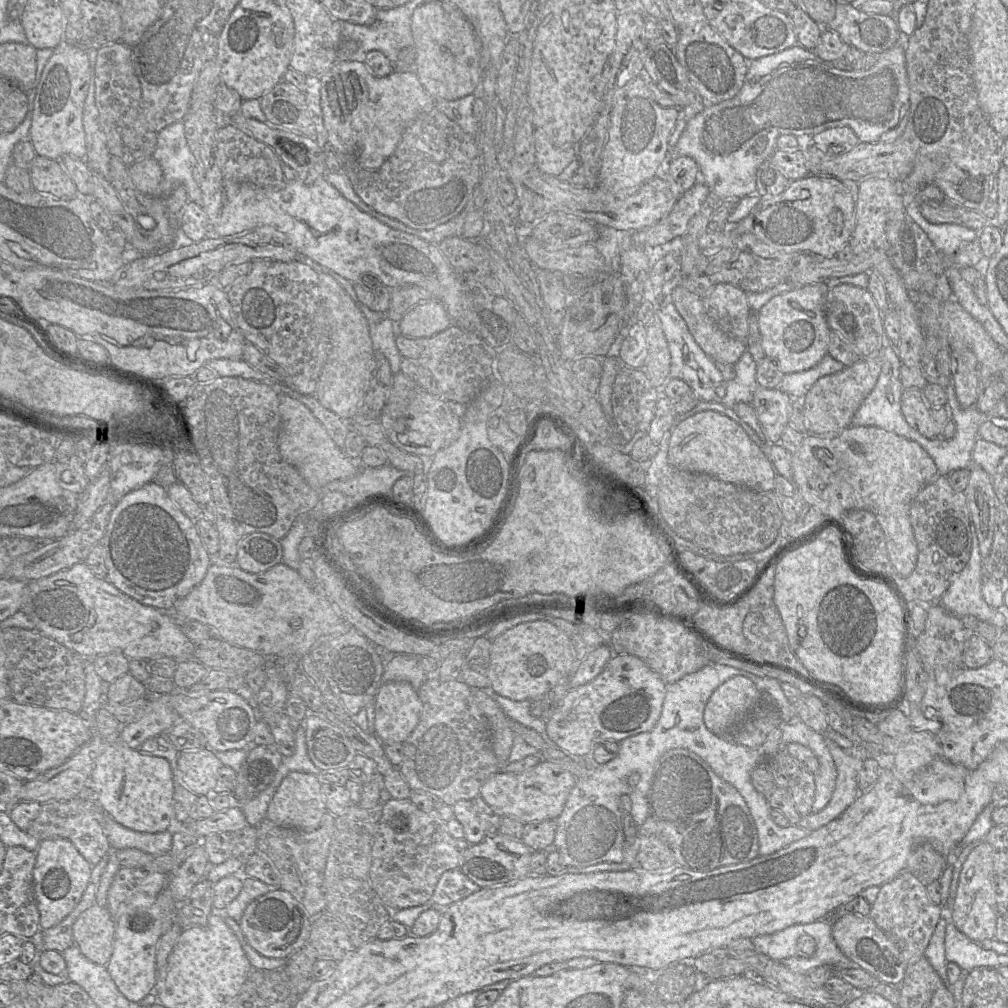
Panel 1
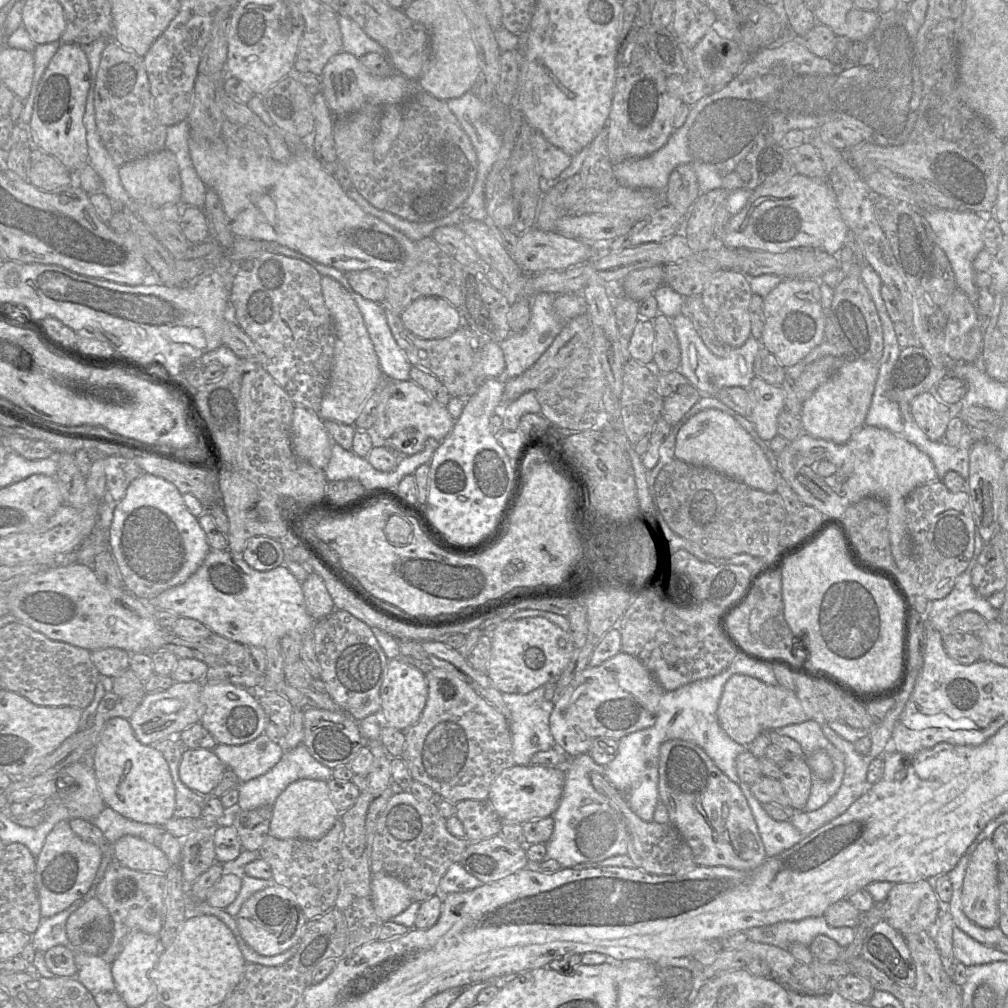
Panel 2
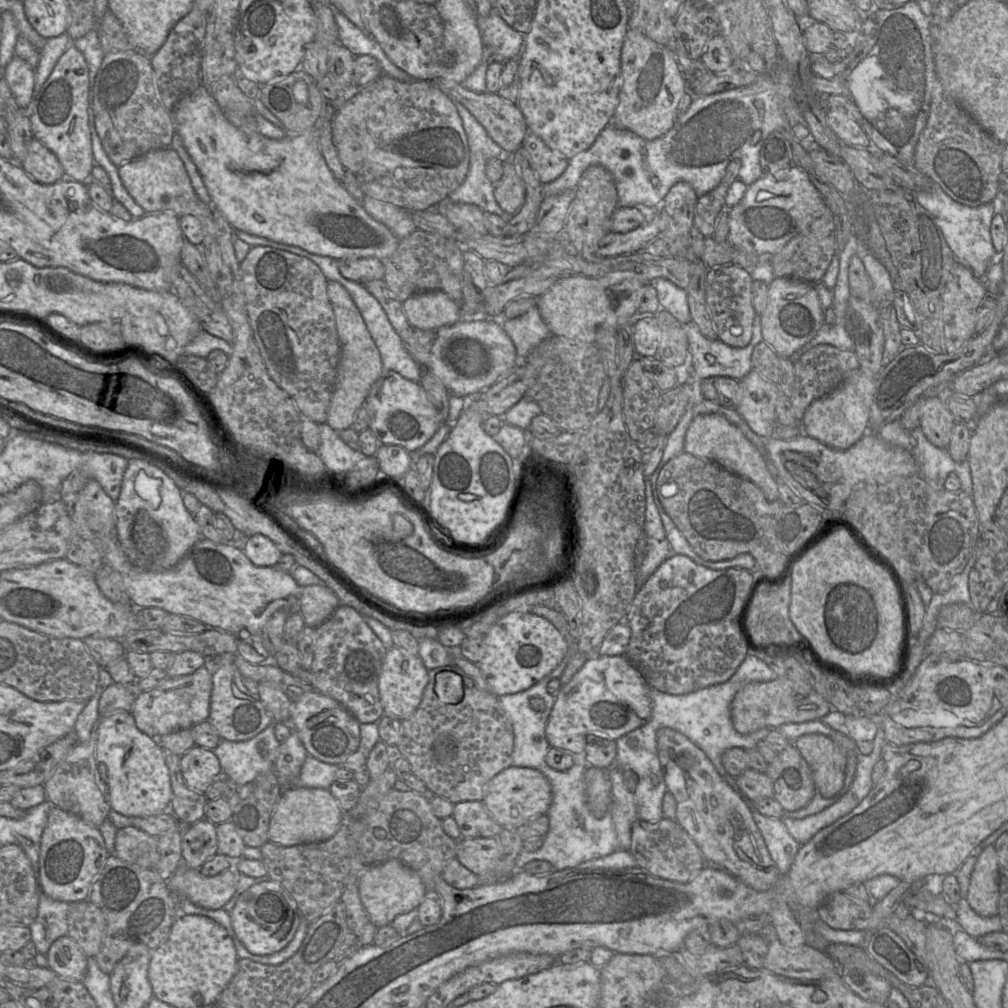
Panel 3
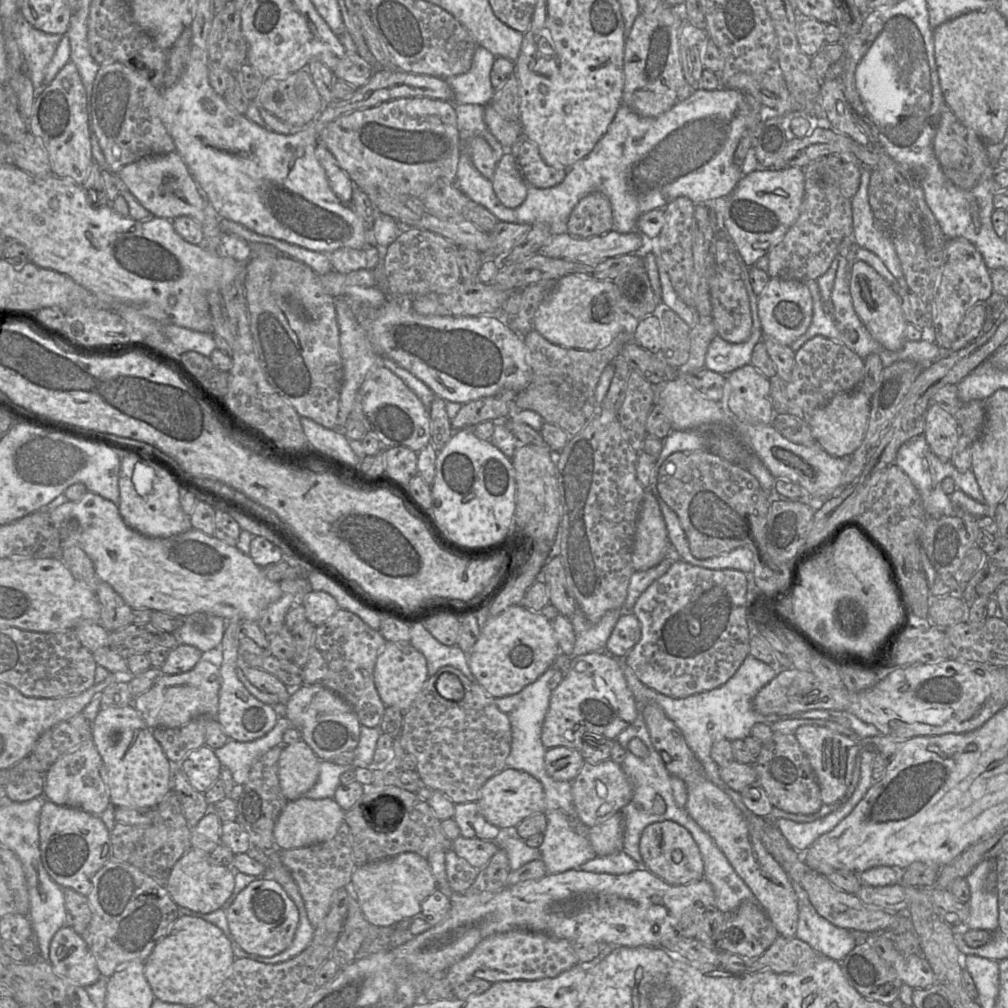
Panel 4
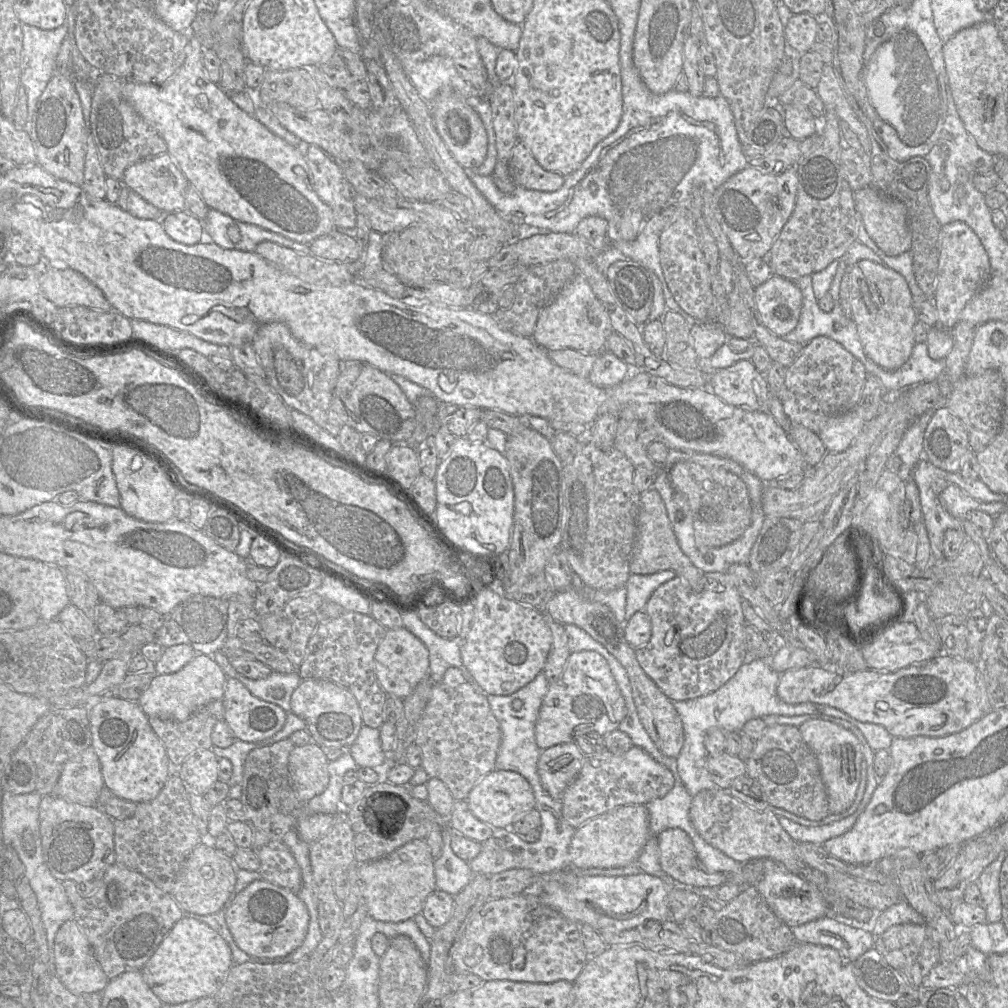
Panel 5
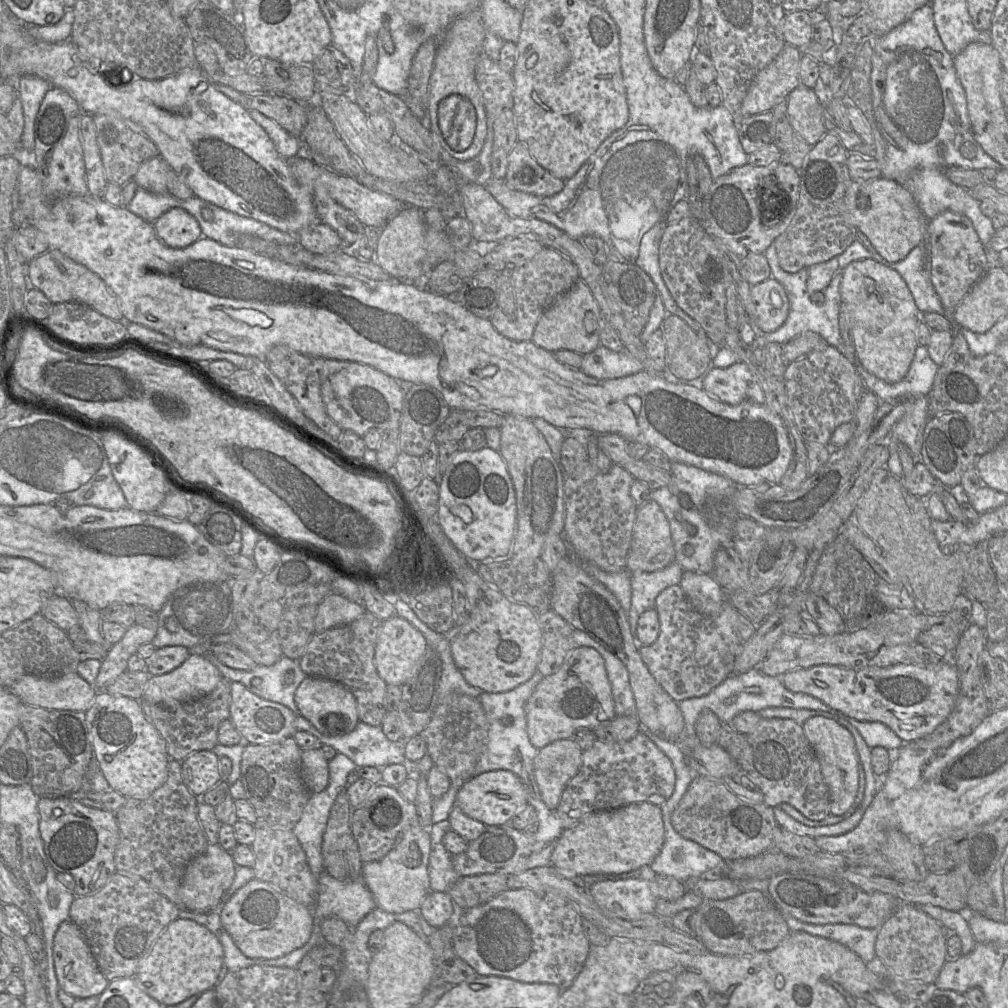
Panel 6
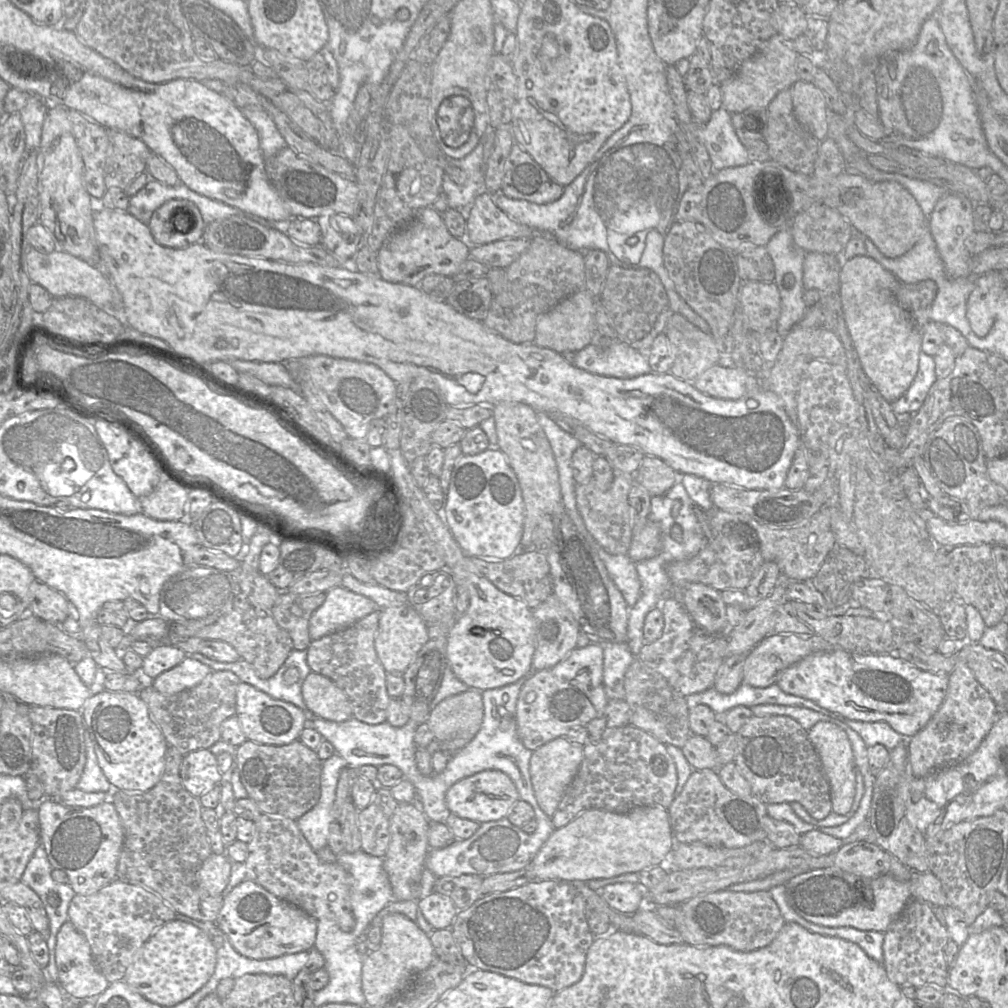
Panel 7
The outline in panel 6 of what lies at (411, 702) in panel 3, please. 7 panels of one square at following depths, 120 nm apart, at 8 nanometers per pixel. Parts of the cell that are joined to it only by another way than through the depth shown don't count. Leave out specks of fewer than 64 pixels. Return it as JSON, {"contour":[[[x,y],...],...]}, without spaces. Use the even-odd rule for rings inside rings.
{"contour":[[[395,615],[384,620],[375,647],[375,665],[379,676],[387,684],[404,684],[414,674],[428,647],[425,636],[406,619]]]}

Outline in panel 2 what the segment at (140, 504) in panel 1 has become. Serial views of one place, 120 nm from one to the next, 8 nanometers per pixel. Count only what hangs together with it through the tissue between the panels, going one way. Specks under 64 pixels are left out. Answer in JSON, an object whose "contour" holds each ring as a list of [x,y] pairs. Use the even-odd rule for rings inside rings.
{"contour":[[[143,473],[140,477],[131,482],[122,500],[114,507],[113,519],[109,528],[109,550],[119,568],[123,588],[140,600],[151,601],[165,590],[183,584],[186,580],[188,580],[201,566],[205,557],[209,553],[210,547],[205,533],[198,523],[198,519],[188,511],[183,502],[182,494],[180,494],[178,489],[173,484],[162,478]]]}

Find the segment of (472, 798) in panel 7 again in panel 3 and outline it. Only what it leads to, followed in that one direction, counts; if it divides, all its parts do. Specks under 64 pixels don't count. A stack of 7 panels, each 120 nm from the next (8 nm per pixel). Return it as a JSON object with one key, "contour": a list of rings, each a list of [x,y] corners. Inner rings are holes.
{"contour":[[[510,766],[489,781],[482,802],[493,820],[503,828],[518,828],[537,816],[547,814],[552,803],[552,787],[539,770]]]}

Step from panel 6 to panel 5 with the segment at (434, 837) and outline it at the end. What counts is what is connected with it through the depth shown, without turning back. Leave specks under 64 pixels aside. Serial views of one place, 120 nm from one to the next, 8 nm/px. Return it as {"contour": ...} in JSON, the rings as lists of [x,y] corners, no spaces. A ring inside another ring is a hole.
{"contour":[[[450,826],[442,830],[442,852],[434,860],[436,889],[456,896],[472,879],[475,873],[471,870],[469,862],[455,855],[451,848]]]}

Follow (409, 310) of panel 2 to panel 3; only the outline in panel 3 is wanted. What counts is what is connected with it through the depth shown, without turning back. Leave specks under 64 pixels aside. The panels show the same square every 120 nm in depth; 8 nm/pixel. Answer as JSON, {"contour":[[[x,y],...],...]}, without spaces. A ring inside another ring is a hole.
{"contour":[[[441,291],[416,293],[402,306],[409,324],[419,330],[433,330],[462,320],[459,304]]]}

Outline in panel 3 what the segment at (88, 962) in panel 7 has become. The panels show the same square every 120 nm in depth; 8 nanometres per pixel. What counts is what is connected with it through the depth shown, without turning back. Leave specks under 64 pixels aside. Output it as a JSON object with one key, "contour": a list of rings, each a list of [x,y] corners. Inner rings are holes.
{"contour":[[[68,935],[56,939],[47,952],[49,968],[61,978],[83,981],[88,957],[75,940]]]}

